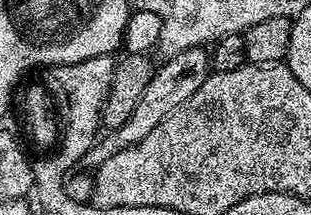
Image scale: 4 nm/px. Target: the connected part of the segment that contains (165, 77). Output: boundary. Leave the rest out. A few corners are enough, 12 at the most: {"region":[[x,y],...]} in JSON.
{"region":[[206,46],[166,58],[125,125],[83,154],[88,168],[141,141],[213,71]]}

